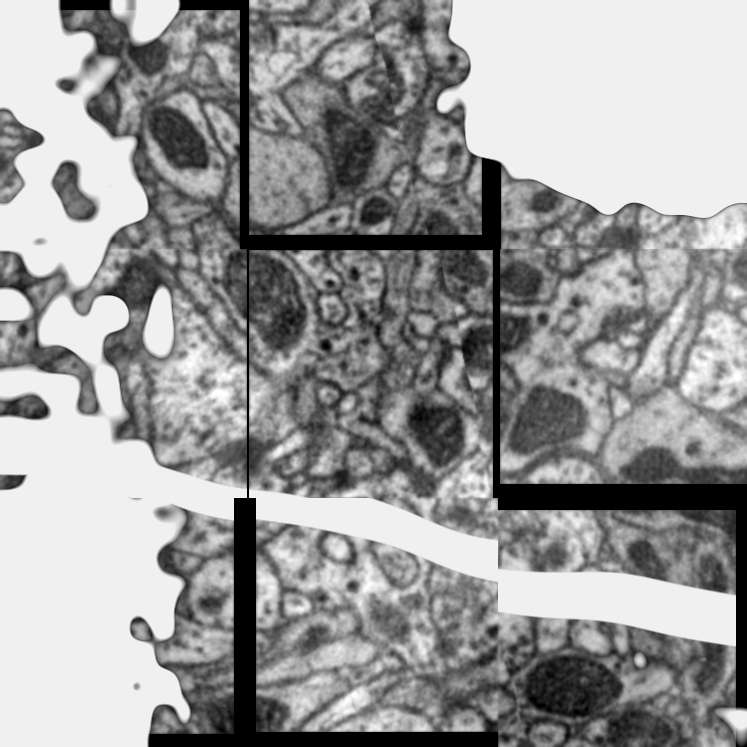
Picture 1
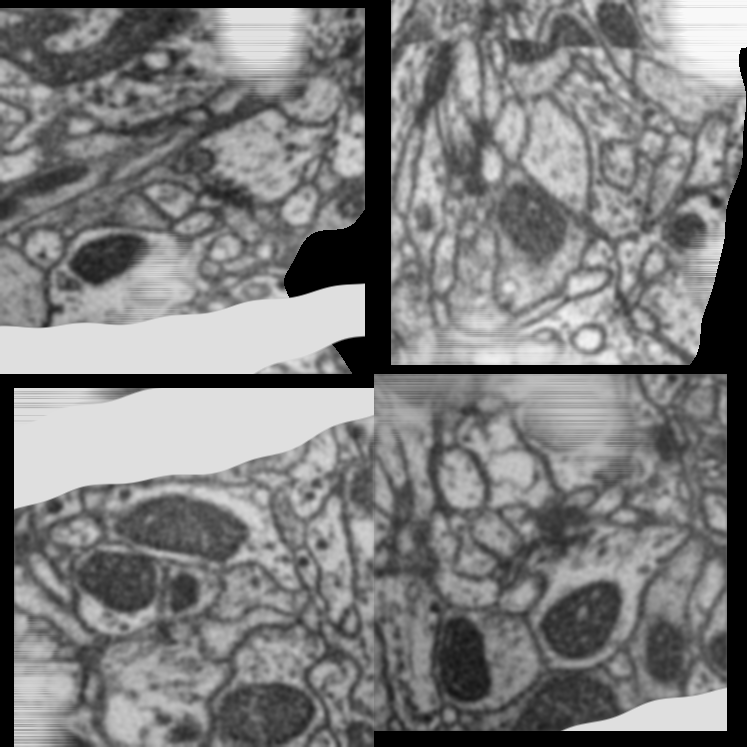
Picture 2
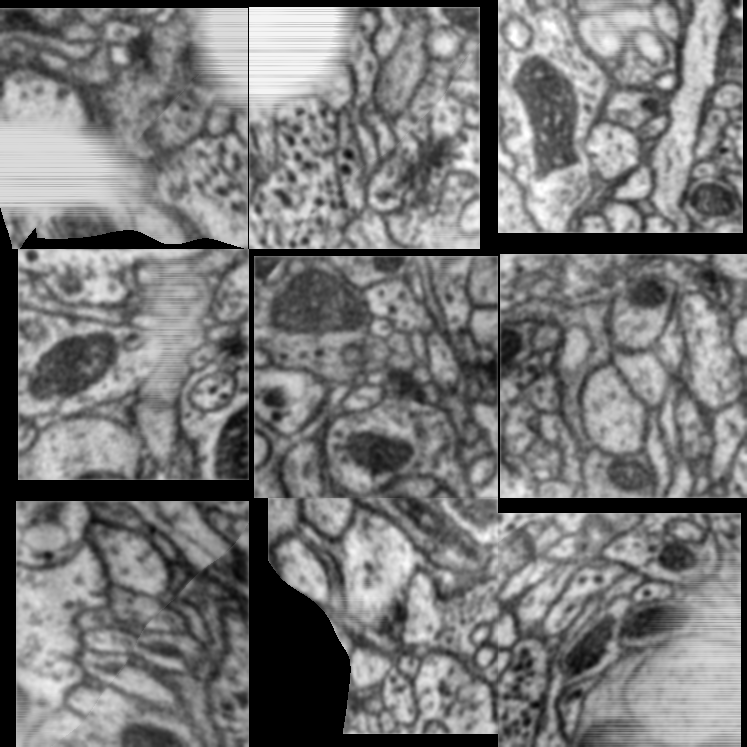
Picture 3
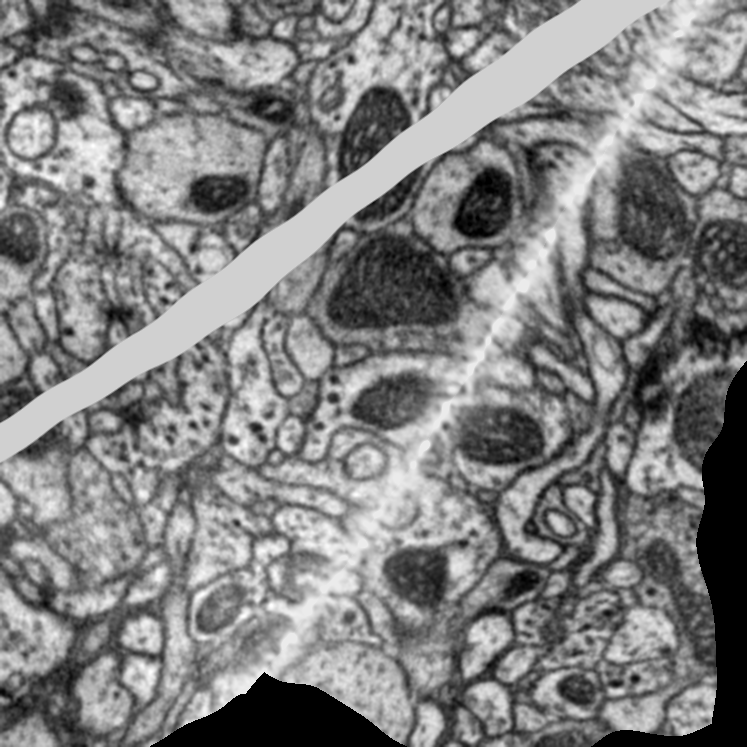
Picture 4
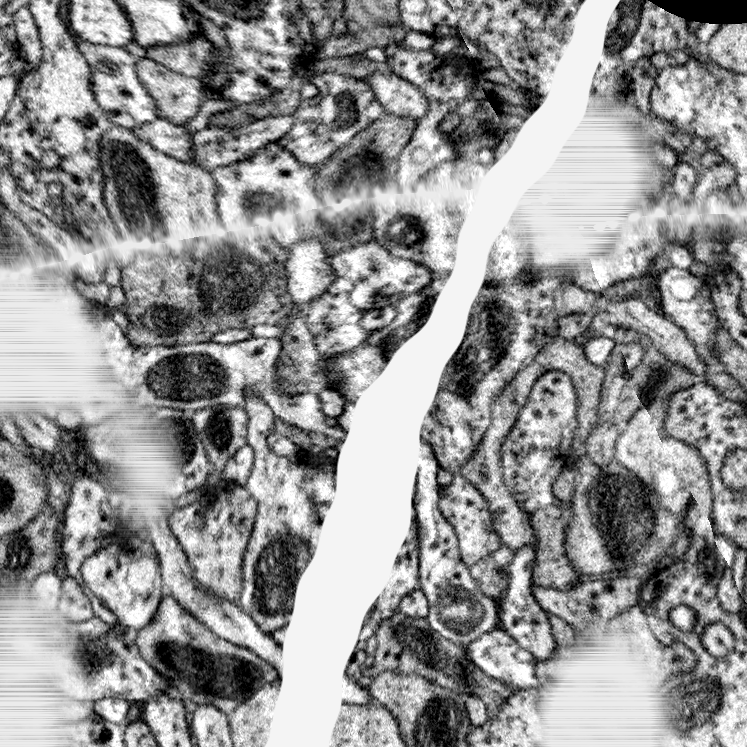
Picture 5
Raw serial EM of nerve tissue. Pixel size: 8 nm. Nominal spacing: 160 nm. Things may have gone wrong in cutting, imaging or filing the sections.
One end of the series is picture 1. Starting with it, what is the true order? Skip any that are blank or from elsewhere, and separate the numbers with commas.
1, 5, 2, 4, 3

